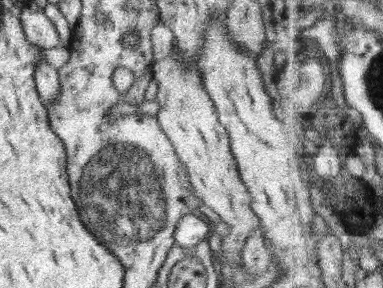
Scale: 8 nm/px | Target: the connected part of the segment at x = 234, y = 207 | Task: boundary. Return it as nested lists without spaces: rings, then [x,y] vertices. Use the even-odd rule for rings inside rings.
[[[172,47],[168,56],[153,63],[152,80],[158,85],[155,100],[160,105],[156,117],[178,160],[188,172],[194,196],[218,214],[228,226],[228,234],[222,238],[224,253],[220,266],[233,263],[242,268],[239,260],[245,240],[261,222],[252,211],[251,196],[238,173],[236,159],[230,151],[228,132],[220,123],[216,107],[203,89],[197,70],[182,60],[177,47]]]

